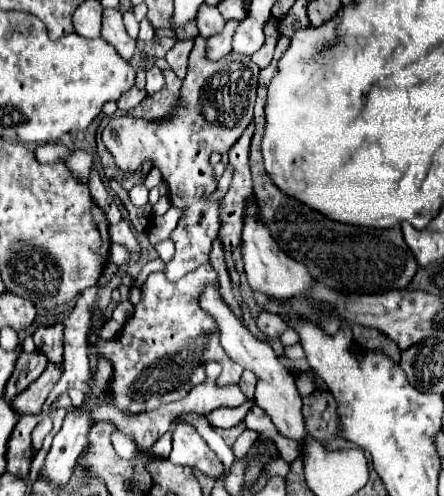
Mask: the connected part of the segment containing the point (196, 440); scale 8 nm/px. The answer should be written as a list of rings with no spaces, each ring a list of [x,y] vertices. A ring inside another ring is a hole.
[[[180,423],[174,431],[172,453],[168,459],[178,465],[198,469],[212,479],[218,479],[224,473],[224,465],[216,457],[216,453],[208,447],[208,443],[198,435],[194,427],[188,427],[184,423]]]

